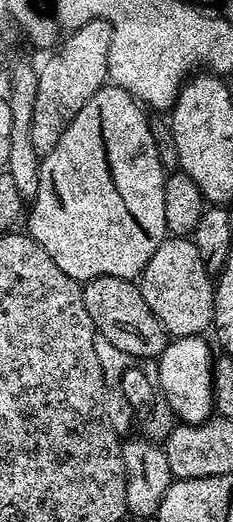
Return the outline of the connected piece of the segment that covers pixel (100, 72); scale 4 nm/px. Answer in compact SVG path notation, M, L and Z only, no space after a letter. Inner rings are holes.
M95 18L91 22L82 23L66 37L58 43L54 51L56 54L37 70L39 79L37 98L33 103L31 146L39 156L49 153L54 148L67 125L73 120L73 116L77 116L77 112L85 108L89 96L93 96L108 81L107 52L111 26L102 22L100 18Z

